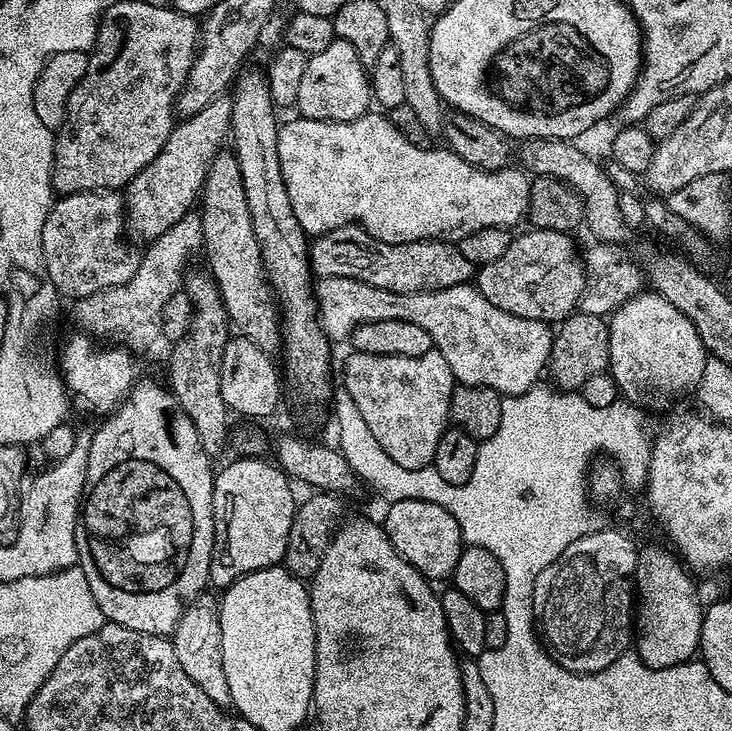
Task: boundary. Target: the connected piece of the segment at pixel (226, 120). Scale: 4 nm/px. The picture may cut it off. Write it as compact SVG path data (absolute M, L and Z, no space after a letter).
M225 94L214 98L193 116L185 116L173 127L166 146L126 185L126 228L143 242L157 240L174 222L193 211L204 190L204 178L210 162L225 147L232 130L233 97Z

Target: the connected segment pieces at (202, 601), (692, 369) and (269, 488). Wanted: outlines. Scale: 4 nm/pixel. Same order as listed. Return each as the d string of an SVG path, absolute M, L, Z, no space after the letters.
M201 594L185 608L176 631L170 639L174 654L178 654L178 663L186 670L190 682L198 686L210 698L221 706L231 705L230 686L226 682L226 670L222 666L222 630L220 629L220 605L217 597Z
M655 290L641 291L640 295L630 298L621 308L617 308L608 320L610 334L610 358L607 371L620 388L623 399L630 401L641 410L647 408L664 408L671 400L679 396L695 393L702 382L702 374L706 370L706 362L710 359L704 349L702 338L698 338L698 330L694 330L694 322L674 306L665 296Z
M265 458L239 459L219 469L212 481L214 550L208 578L220 590L246 574L277 567L283 561L298 503L292 497L293 481L275 463Z

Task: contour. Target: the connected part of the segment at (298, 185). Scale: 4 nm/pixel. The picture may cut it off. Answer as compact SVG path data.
M369 110L364 115L350 122L334 122L333 120L306 120L295 118L289 124L281 123L278 134L278 162L282 162L282 182L286 182L286 194L290 194L290 202L294 206L294 218L302 226L302 230L309 237L321 236L335 228L341 228L347 224L358 224L367 230L374 238L378 238L387 244L409 244L419 240L447 240L459 242L470 234L474 234L483 228L502 228L505 230L515 229L515 224L522 221L528 215L528 203L530 202L530 186L532 180L529 173L523 167L507 166L496 171L476 168L470 162L463 161L458 154L451 151L447 146L441 148L423 148L415 139L409 138L392 124L387 115L379 111Z

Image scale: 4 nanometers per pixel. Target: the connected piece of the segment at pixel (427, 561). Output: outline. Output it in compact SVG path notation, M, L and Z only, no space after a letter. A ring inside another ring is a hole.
M394 500L387 505L388 513L382 519L382 527L390 538L397 554L429 582L447 581L466 545L454 514L434 506L434 502L421 500Z

